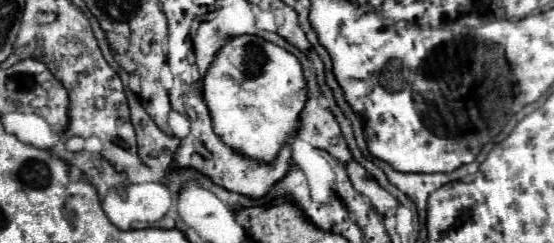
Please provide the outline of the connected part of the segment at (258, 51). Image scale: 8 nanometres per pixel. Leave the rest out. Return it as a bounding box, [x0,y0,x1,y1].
[201,34,307,164]

